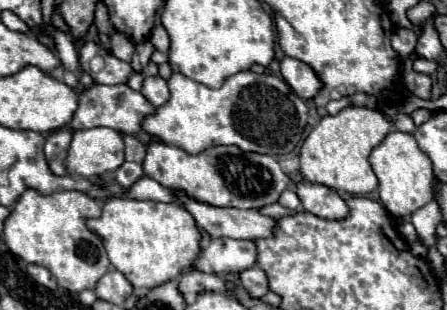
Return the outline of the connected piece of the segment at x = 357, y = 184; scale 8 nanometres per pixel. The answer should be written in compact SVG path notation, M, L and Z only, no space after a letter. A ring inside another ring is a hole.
M346 107L338 115L326 115L310 131L300 149L300 173L310 183L320 183L350 195L366 195L378 187L378 179L368 163L370 151L392 129L390 121L374 109Z

